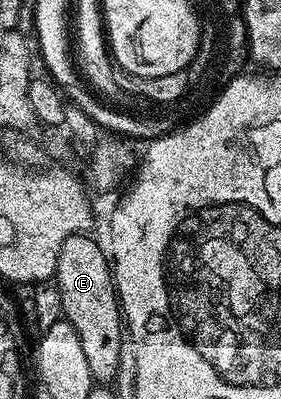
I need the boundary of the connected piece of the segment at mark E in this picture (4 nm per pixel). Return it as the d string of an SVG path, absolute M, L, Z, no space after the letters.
M93 235L70 236L60 246L56 283L62 299L62 314L76 330L84 346L84 356L95 381L110 382L120 366L120 346L124 342L124 317L112 279L108 252L93 240Z

